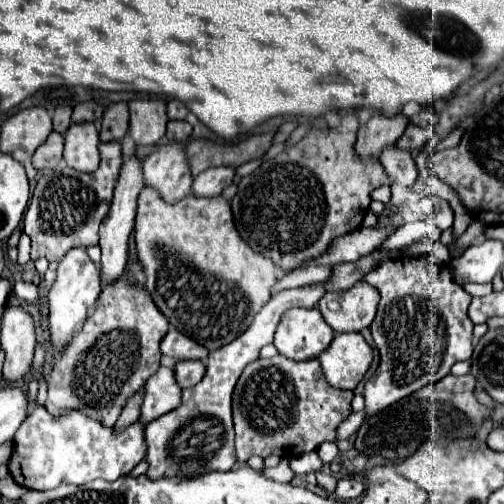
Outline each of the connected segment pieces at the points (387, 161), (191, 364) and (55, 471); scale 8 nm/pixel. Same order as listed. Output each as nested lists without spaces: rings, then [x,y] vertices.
[[[388,145],[380,153],[380,163],[386,173],[394,179],[394,185],[412,185],[416,179],[416,165],[410,151],[400,151],[400,147]]]
[[[178,361],[176,363],[176,381],[182,389],[194,387],[204,377],[206,365],[202,361]]]
[[[38,405],[30,411],[14,435],[14,451],[8,461],[8,469],[14,481],[22,487],[46,491],[58,487],[62,481],[74,485],[84,485],[94,479],[116,481],[118,477],[128,475],[144,459],[144,455],[146,439],[144,425],[140,421],[116,433],[82,411],[70,411],[68,415],[54,417],[46,411],[46,407]]]

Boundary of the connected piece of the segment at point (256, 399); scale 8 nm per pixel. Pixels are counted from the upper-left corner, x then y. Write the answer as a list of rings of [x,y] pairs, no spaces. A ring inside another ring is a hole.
[[[282,355],[272,359],[260,357],[244,369],[232,397],[238,463],[246,463],[250,455],[298,457],[314,451],[324,441],[336,441],[338,425],[352,413],[352,397],[352,391],[334,389],[326,383],[318,359],[290,361]],[[288,425],[296,429],[284,433]]]

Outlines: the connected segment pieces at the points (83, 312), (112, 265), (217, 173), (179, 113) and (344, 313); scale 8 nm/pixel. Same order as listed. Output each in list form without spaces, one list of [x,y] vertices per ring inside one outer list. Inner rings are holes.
[[[74,247],[72,251],[68,251],[68,255],[64,255],[64,259],[60,261],[56,273],[58,277],[48,293],[48,299],[50,299],[50,337],[52,337],[54,357],[60,357],[62,349],[72,339],[74,331],[78,331],[78,327],[84,325],[90,307],[96,305],[96,299],[102,291],[102,283],[100,283],[100,265],[94,263],[88,257],[86,249],[82,247]]]
[[[132,153],[130,157],[124,157],[124,161],[122,161],[120,177],[118,177],[118,183],[114,187],[112,207],[100,225],[100,247],[102,247],[102,261],[100,263],[102,263],[102,283],[104,285],[110,285],[118,277],[124,275],[124,267],[128,261],[128,239],[130,239],[130,233],[132,233],[134,221],[136,221],[136,199],[138,199],[138,193],[142,191],[142,187],[144,187],[142,161]]]
[[[214,167],[214,169],[206,169],[200,175],[196,175],[194,185],[192,185],[192,193],[198,197],[214,197],[220,195],[224,187],[228,187],[232,183],[236,175],[234,167]]]
[[[172,99],[170,103],[168,103],[168,117],[174,121],[174,119],[186,119],[190,115],[190,111],[188,111],[188,107],[182,103],[182,101],[178,101],[178,99]]]
[[[358,281],[350,291],[328,291],[318,303],[318,309],[326,323],[336,333],[362,331],[374,321],[378,307],[376,287]]]

